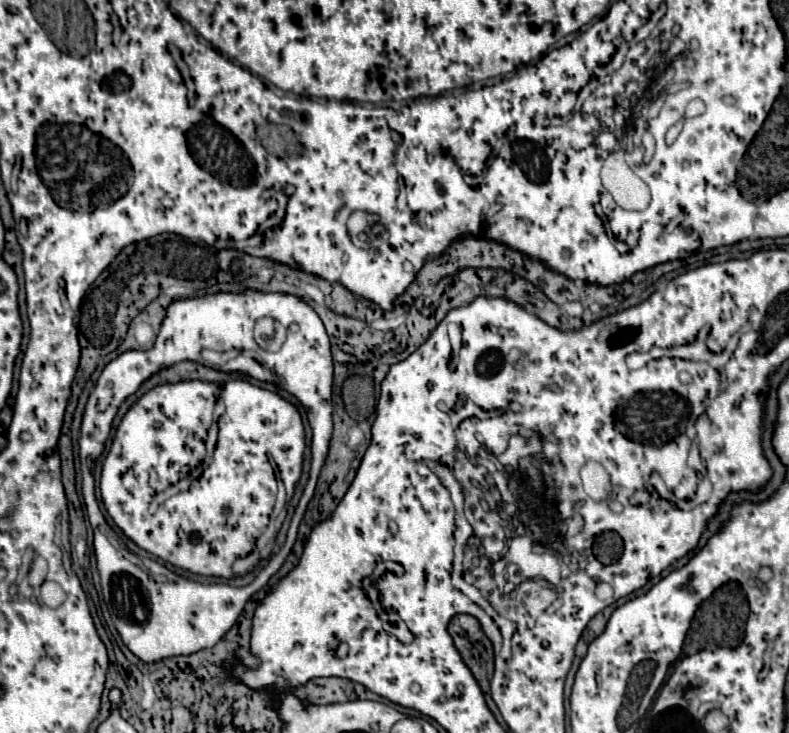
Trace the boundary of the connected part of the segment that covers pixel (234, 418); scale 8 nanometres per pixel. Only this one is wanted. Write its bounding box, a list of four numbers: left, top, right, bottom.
[100,380,304,578]

